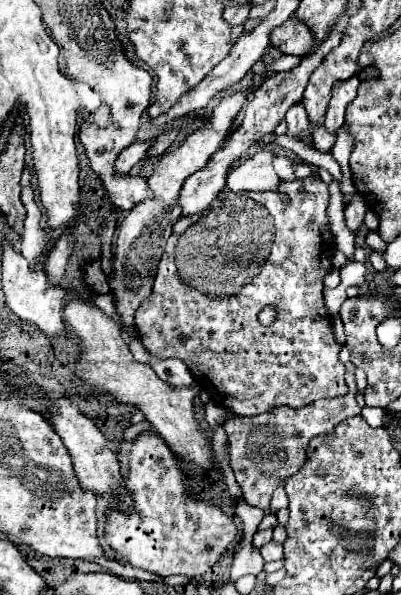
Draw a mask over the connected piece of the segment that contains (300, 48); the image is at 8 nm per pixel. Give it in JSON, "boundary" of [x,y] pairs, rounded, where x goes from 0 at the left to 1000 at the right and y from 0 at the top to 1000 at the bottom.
{"boundary":[[[721,32],[701,45],[676,52],[676,79],[696,82],[706,92],[761,92],[781,79],[781,59],[761,42]]]}

